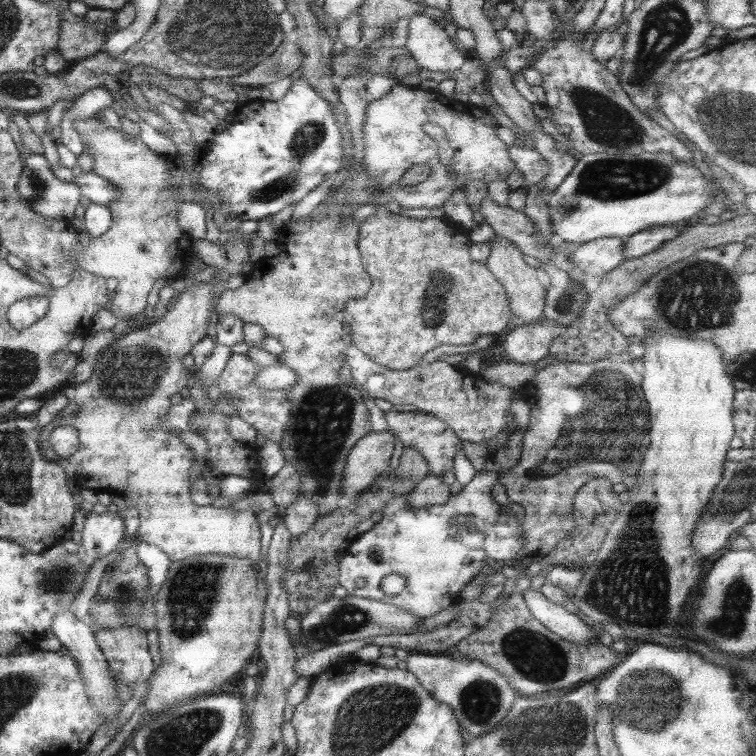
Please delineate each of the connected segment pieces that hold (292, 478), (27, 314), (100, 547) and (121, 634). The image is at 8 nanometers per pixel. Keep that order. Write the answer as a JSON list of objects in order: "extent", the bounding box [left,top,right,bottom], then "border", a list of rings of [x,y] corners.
[{"extent":[269,463,299,510],"border":[[[284,463],[283,467],[269,478],[269,488],[273,504],[283,510],[299,495],[299,473],[293,465]]]},{"extent":[5,296,48,330],"border":[[[33,296],[13,302],[7,308],[5,318],[17,330],[30,326],[43,317],[48,308],[48,300],[43,296]]]},{"extent":[77,512,126,562],"border":[[[120,512],[86,514],[80,531],[81,541],[77,544],[83,548],[85,560],[92,562],[107,556],[126,537],[123,529],[123,518]]]},{"extent":[94,626,153,687],"border":[[[135,626],[98,630],[94,634],[109,671],[126,686],[133,687],[148,679],[153,667],[146,644],[146,632]]]}]

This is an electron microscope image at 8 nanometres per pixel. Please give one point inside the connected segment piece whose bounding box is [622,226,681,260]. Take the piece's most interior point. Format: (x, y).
(640, 243)

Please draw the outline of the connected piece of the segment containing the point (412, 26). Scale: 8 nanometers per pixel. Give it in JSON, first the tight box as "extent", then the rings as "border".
{"extent":[404,14,467,72],"border":[[[413,14],[413,16],[407,16],[406,18],[408,24],[404,47],[419,68],[429,70],[429,72],[451,72],[463,64],[467,53],[457,50],[453,42],[448,41],[443,30],[443,23],[429,18],[425,14]]]}

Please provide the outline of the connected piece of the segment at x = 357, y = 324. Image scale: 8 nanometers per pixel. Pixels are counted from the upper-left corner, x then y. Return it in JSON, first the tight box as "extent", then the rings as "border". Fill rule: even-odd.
{"extent":[343,209,511,370],"border":[[[378,209],[374,215],[371,215],[361,221],[358,230],[357,246],[364,272],[367,272],[368,278],[371,280],[371,286],[367,296],[359,299],[349,299],[343,307],[343,320],[347,322],[349,328],[350,344],[357,347],[367,358],[373,362],[384,366],[389,370],[407,370],[419,364],[419,360],[423,354],[441,344],[451,344],[451,346],[459,346],[459,344],[472,344],[478,336],[483,334],[494,335],[506,330],[510,327],[511,309],[509,309],[509,301],[505,295],[504,289],[499,282],[489,273],[484,263],[473,261],[469,257],[468,248],[470,240],[468,236],[459,234],[452,230],[445,222],[445,219],[427,218],[425,220],[415,220],[413,218],[405,218],[401,215],[393,215],[384,209]],[[427,298],[427,322],[421,314],[423,312],[423,304]]]}

